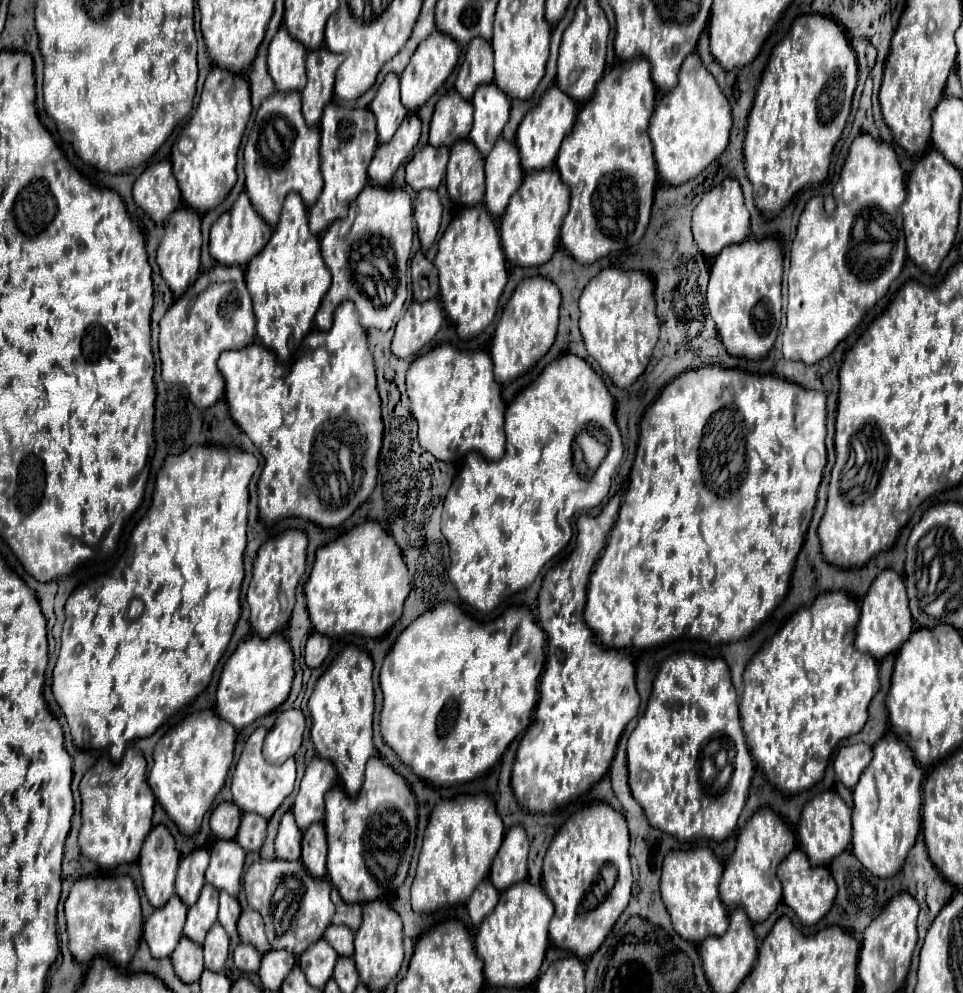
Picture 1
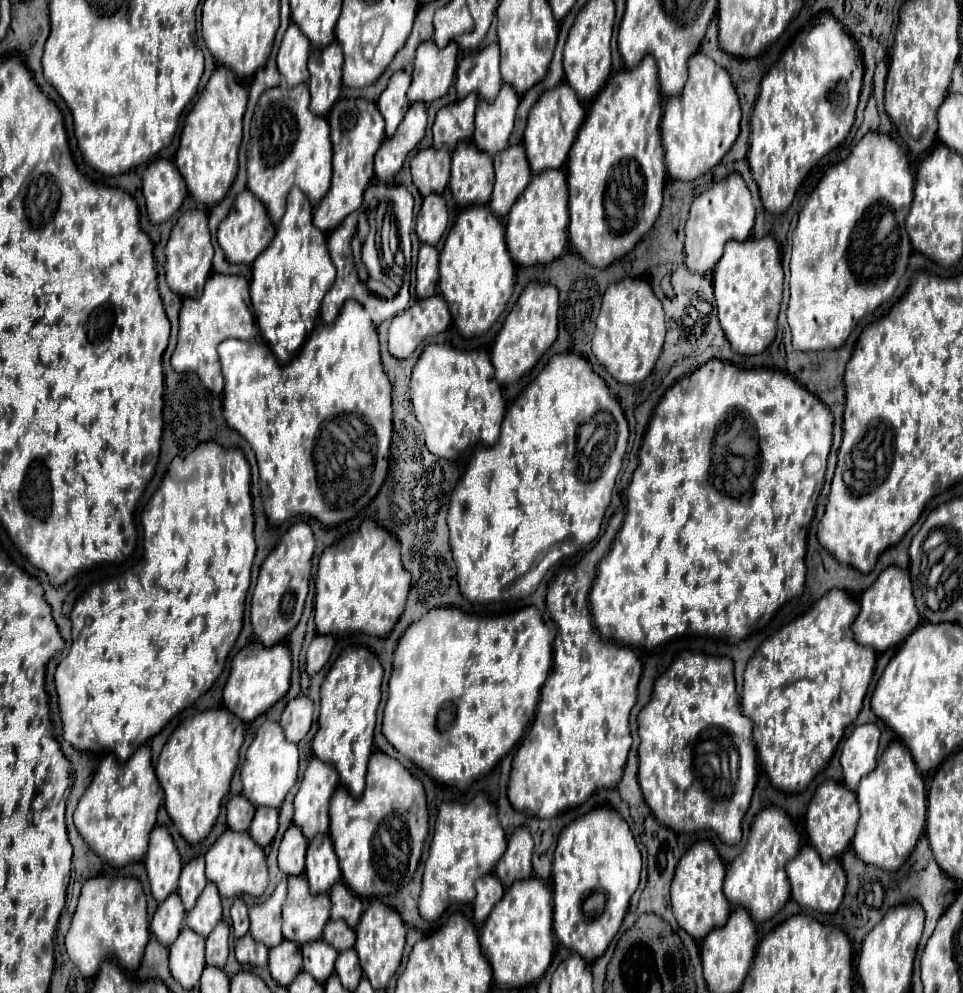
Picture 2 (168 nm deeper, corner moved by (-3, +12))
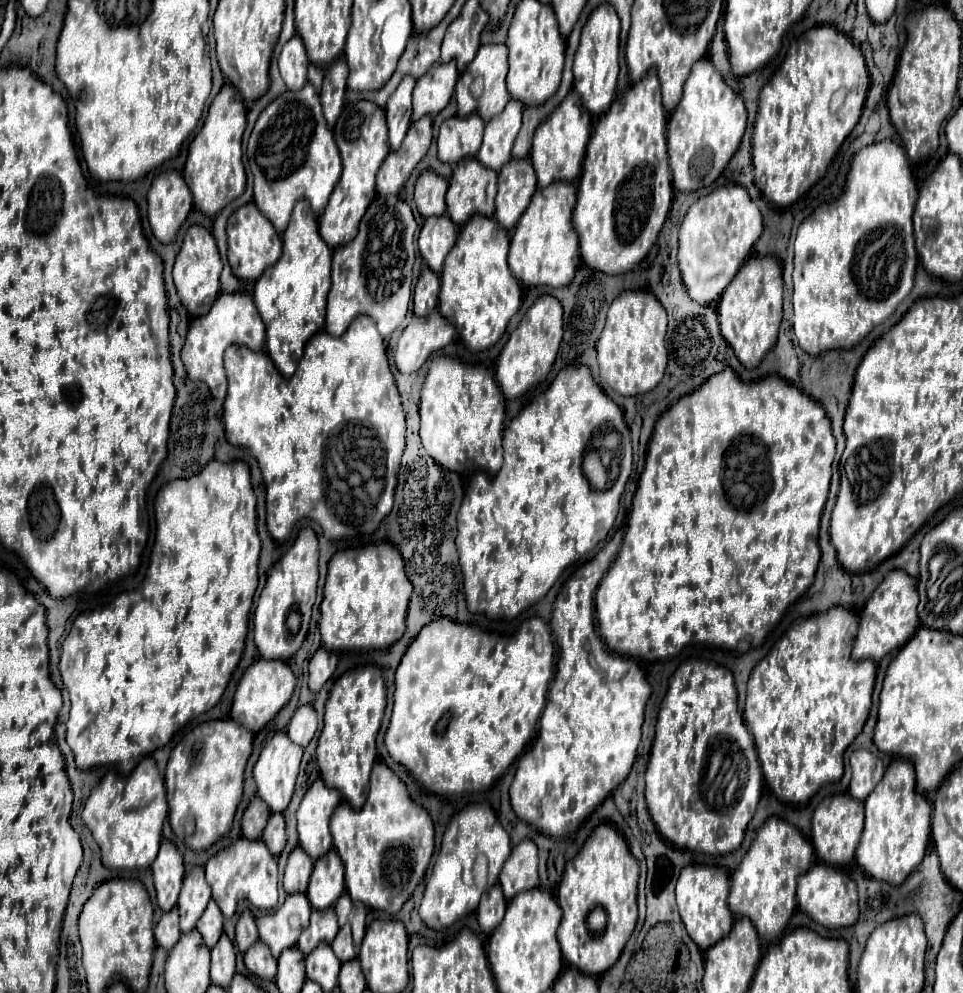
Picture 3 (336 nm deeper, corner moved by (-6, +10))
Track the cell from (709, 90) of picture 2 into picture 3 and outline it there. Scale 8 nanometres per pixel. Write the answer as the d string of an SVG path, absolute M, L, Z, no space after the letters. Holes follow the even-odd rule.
M710 59L694 63L684 85L684 97L668 121L668 157L674 187L678 191L696 191L710 185L730 163L742 141L744 129L746 107L742 97L724 83L720 71L712 67Z

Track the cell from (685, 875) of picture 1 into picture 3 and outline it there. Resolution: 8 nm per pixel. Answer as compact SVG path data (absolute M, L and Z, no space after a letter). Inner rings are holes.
M716 865L686 867L686 871L682 871L676 883L676 903L690 939L700 949L708 949L714 943L718 943L718 939L726 937L734 923L734 915L728 909L728 871L722 867Z

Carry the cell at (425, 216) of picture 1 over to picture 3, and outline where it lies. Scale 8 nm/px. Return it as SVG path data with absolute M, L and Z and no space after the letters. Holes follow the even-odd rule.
M448 215L442 217L426 217L424 225L418 235L418 249L424 257L426 265L432 267L436 273L442 271L444 259L452 249L458 235L458 227L450 223Z

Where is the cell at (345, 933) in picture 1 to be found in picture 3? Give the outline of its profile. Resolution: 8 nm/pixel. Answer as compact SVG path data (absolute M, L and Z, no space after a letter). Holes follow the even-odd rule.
M340 927L338 935L334 937L334 941L330 943L334 953L338 955L338 959L344 963L344 961L350 961L356 957L356 949L354 949L354 943L352 943L352 933L350 933L350 927Z

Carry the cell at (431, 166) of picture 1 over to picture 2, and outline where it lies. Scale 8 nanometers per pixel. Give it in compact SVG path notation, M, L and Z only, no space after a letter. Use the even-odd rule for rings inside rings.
M421 149L411 159L411 175L417 191L427 197L431 193L443 195L449 183L449 163L451 151L449 149Z

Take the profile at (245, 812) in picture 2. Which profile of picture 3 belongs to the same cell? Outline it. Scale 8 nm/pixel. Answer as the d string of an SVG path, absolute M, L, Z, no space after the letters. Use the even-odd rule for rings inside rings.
M252 797L240 821L242 835L246 839L258 839L262 835L262 829L266 827L268 815L270 815L270 809L266 807L266 803L262 803L260 797Z

